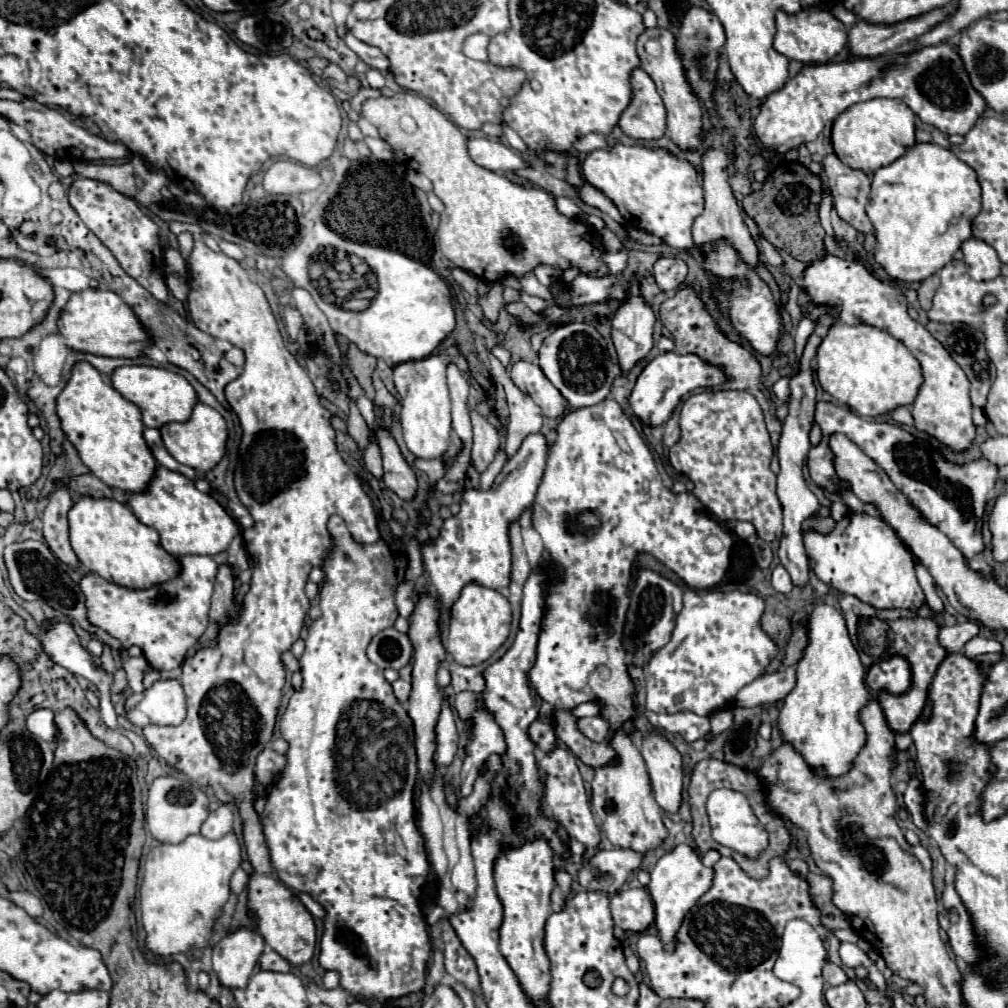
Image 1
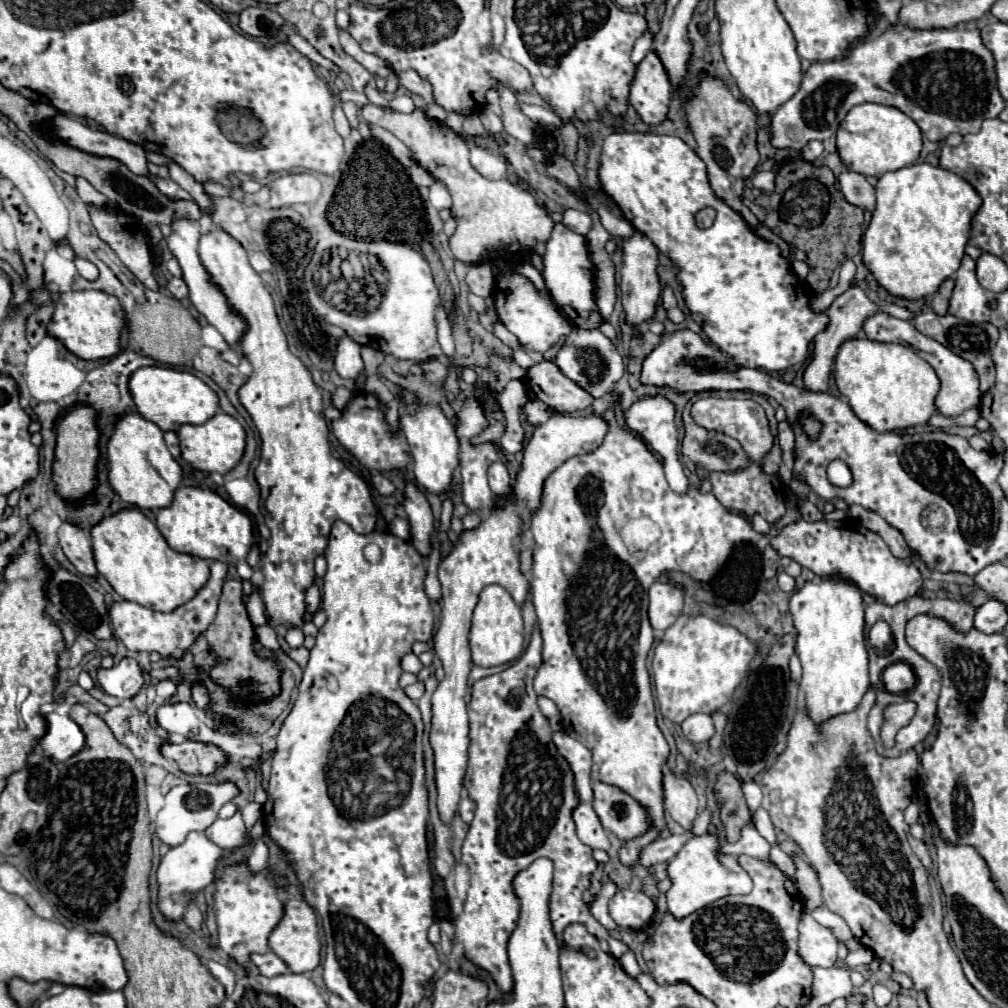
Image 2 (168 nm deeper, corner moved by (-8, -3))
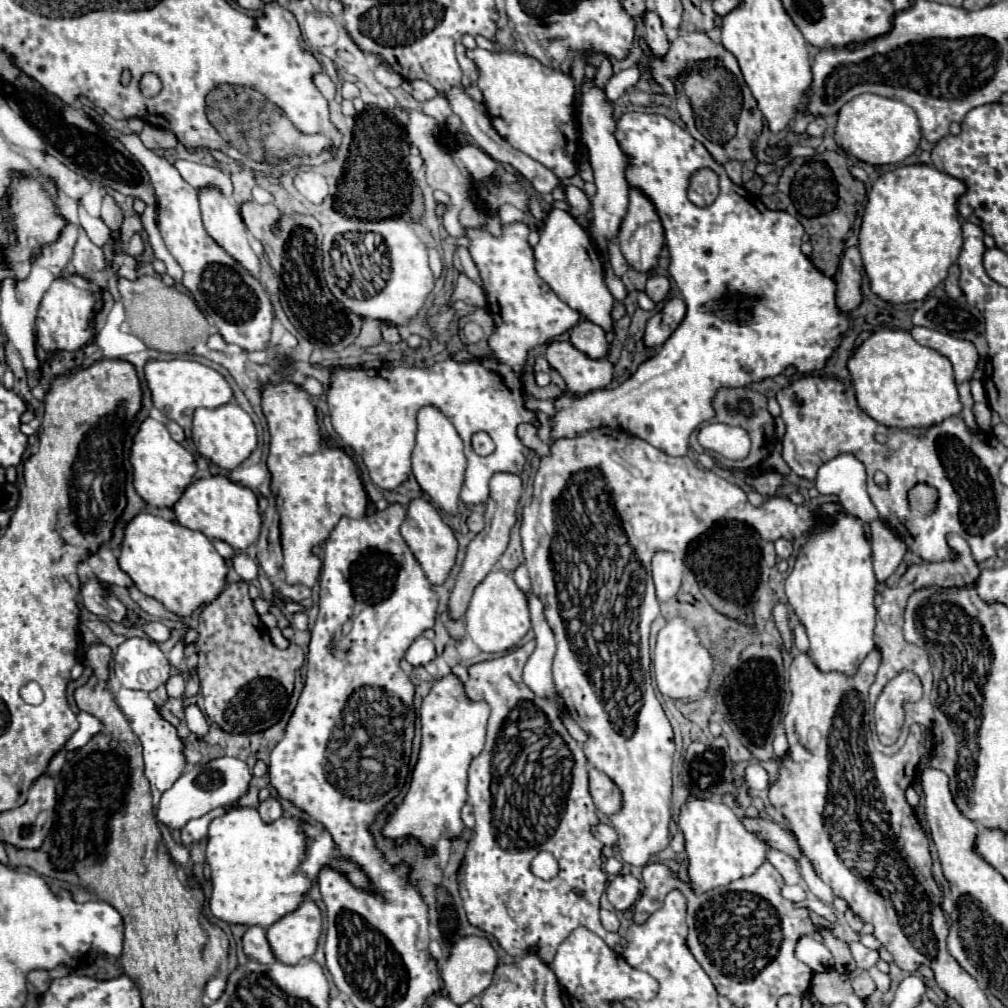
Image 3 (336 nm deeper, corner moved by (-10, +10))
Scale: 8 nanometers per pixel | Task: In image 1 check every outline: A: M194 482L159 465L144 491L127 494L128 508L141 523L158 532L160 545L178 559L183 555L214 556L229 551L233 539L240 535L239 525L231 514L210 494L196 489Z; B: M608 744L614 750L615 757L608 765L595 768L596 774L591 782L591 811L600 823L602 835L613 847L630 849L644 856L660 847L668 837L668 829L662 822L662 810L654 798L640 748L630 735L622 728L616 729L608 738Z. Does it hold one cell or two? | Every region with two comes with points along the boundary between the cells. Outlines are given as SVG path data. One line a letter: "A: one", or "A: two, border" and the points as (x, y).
A: one
B: one

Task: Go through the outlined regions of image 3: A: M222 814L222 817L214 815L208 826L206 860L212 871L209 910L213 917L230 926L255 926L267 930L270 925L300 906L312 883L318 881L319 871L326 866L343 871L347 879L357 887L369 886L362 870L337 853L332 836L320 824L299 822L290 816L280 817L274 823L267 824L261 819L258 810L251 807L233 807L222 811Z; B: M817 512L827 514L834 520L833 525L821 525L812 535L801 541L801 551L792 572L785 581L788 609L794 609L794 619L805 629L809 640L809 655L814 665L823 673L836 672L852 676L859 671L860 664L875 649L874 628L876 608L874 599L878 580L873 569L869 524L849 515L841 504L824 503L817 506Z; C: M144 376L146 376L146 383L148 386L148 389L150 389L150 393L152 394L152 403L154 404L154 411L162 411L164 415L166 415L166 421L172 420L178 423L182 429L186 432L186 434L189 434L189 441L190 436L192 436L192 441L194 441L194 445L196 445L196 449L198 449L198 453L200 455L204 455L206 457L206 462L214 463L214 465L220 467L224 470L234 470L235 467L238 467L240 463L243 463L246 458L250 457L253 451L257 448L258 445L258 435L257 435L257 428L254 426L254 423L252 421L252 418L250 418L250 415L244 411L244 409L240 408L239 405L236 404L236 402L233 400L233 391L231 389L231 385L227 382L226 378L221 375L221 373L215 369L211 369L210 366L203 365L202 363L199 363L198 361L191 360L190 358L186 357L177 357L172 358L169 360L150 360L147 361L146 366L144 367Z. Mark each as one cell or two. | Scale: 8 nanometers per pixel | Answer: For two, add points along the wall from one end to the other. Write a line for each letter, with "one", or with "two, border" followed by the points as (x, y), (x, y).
A: one
B: one
C: two, border (233, 401), (226, 402), (215, 408), (198, 407), (192, 414), (189, 433)

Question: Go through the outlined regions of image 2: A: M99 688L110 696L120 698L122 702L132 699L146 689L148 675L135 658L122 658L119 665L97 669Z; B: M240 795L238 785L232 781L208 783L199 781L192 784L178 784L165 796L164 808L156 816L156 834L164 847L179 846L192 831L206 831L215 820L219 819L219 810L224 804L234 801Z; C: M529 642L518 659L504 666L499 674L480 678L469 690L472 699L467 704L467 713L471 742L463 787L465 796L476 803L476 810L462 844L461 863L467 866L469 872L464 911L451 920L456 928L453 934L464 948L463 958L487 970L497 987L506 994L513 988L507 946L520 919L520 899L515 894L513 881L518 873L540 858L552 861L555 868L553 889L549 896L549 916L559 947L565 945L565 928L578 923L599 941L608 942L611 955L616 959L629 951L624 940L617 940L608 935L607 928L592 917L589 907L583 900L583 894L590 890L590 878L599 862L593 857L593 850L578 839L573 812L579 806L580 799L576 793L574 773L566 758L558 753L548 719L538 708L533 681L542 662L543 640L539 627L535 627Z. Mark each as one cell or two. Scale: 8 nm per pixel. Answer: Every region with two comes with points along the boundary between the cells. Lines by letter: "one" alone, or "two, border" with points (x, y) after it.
A: one
B: one
C: one

